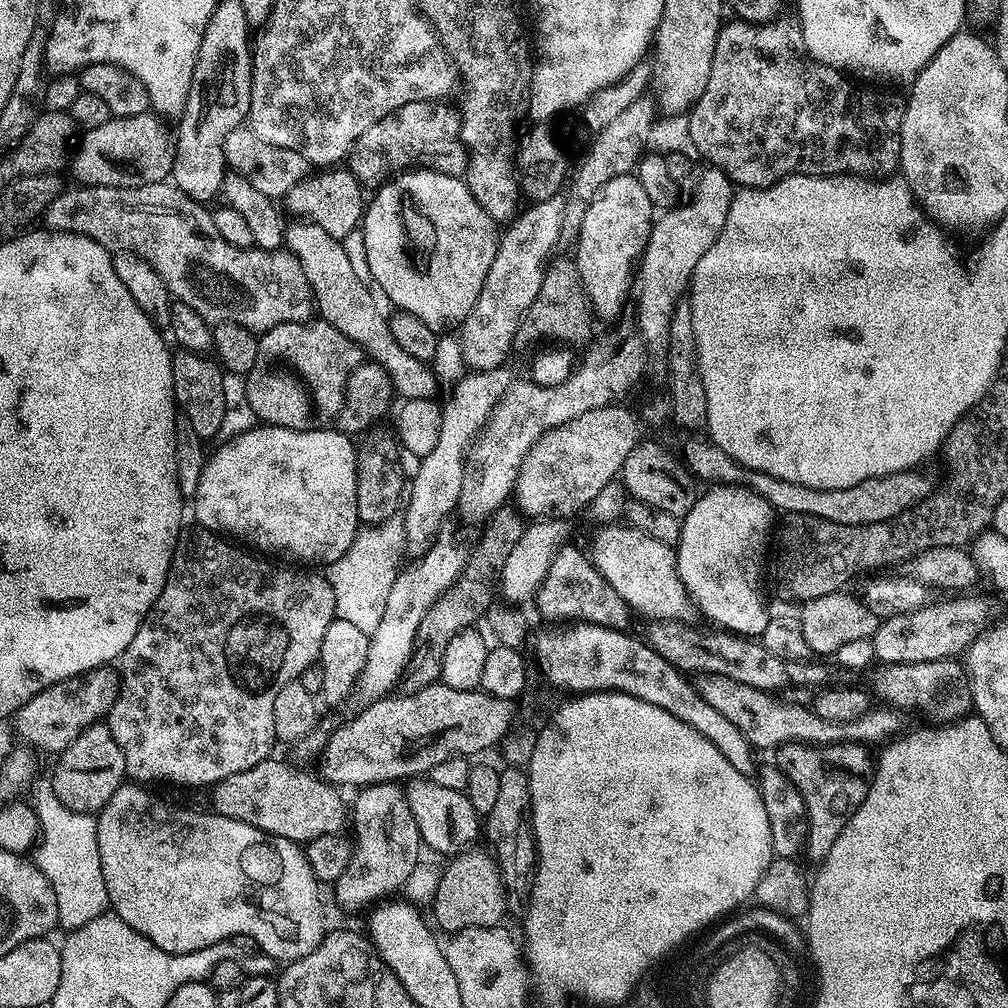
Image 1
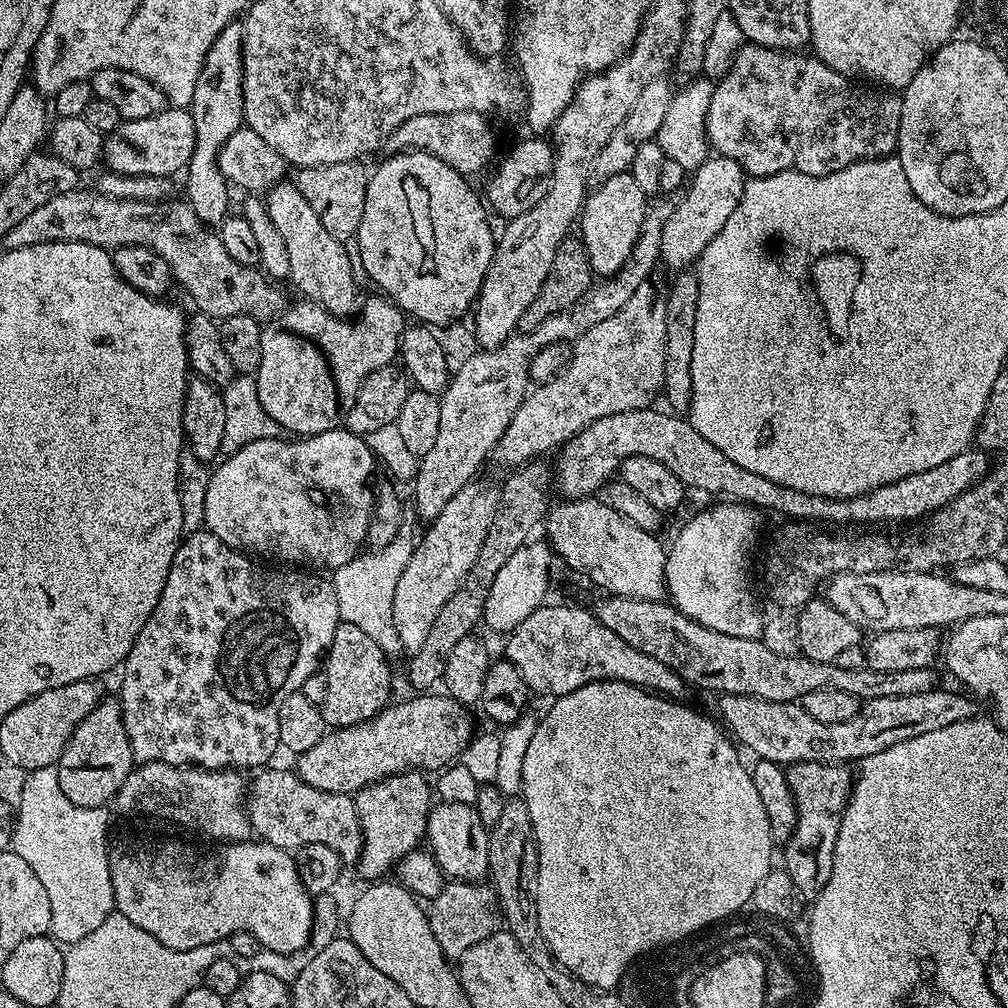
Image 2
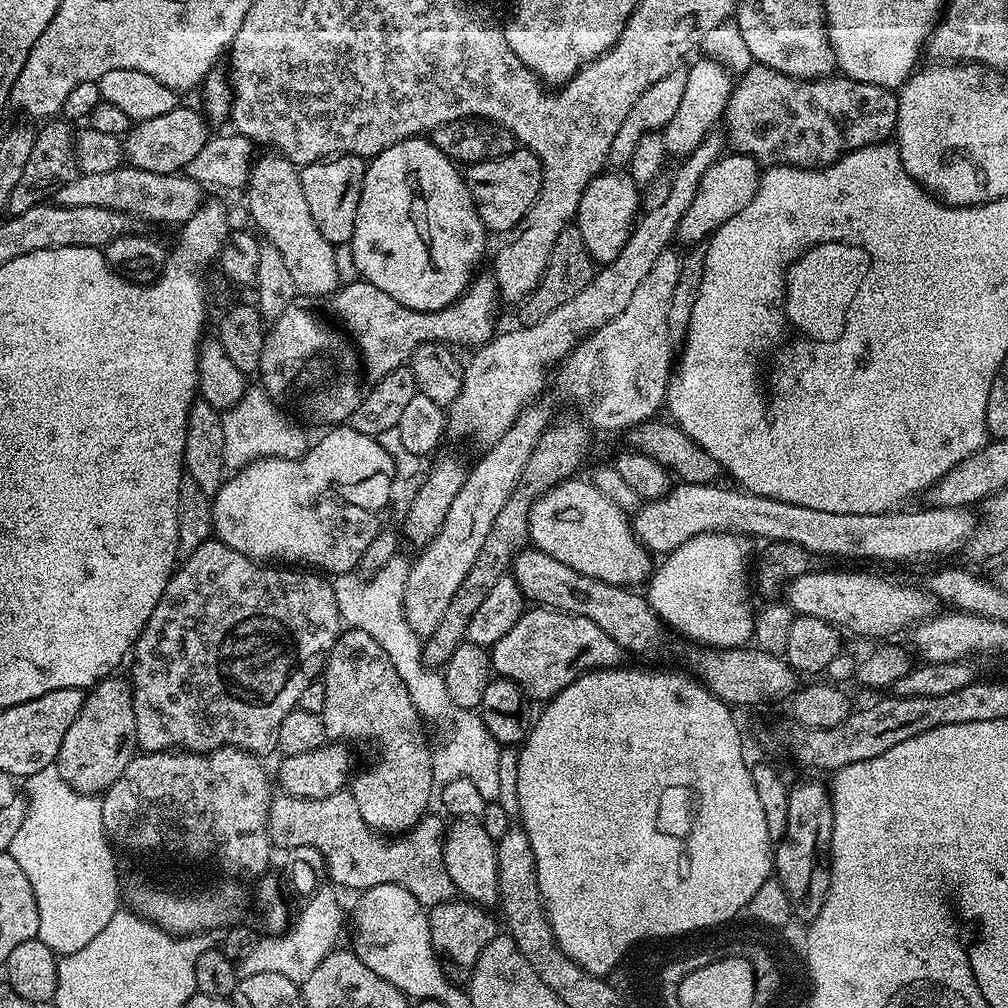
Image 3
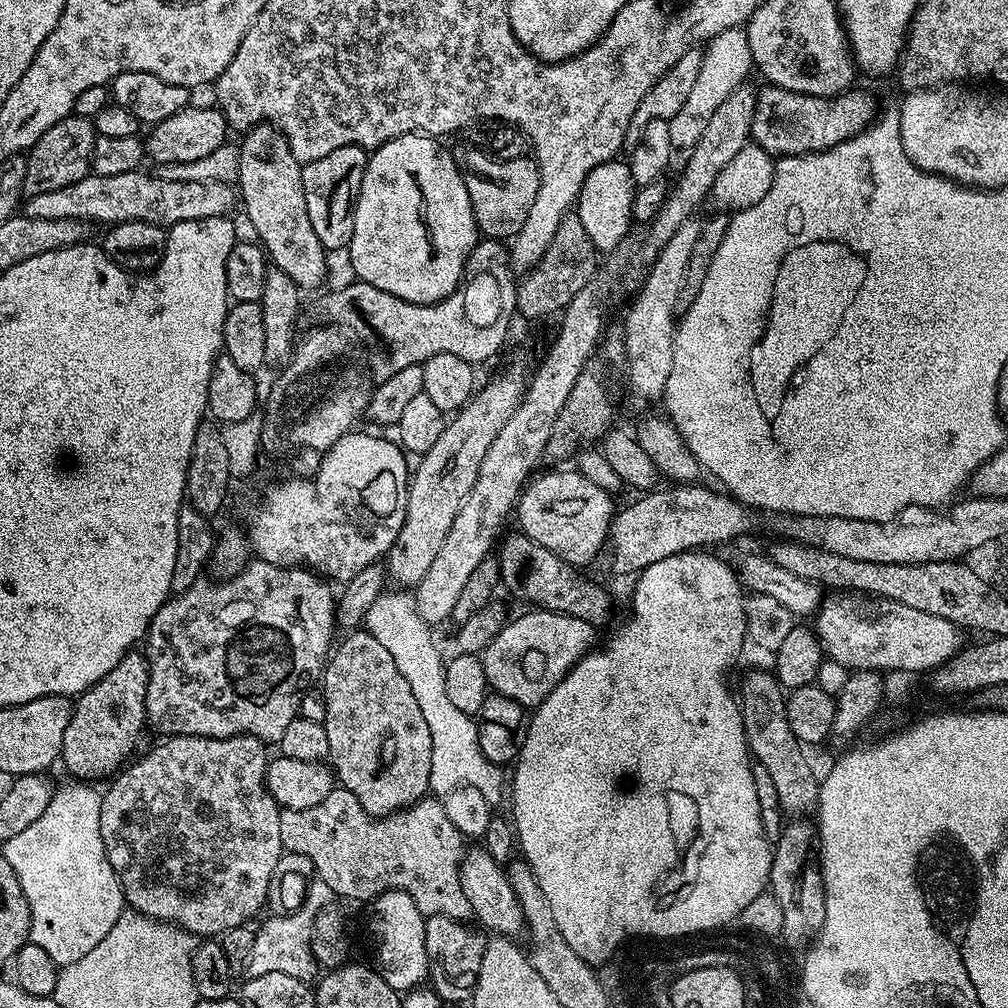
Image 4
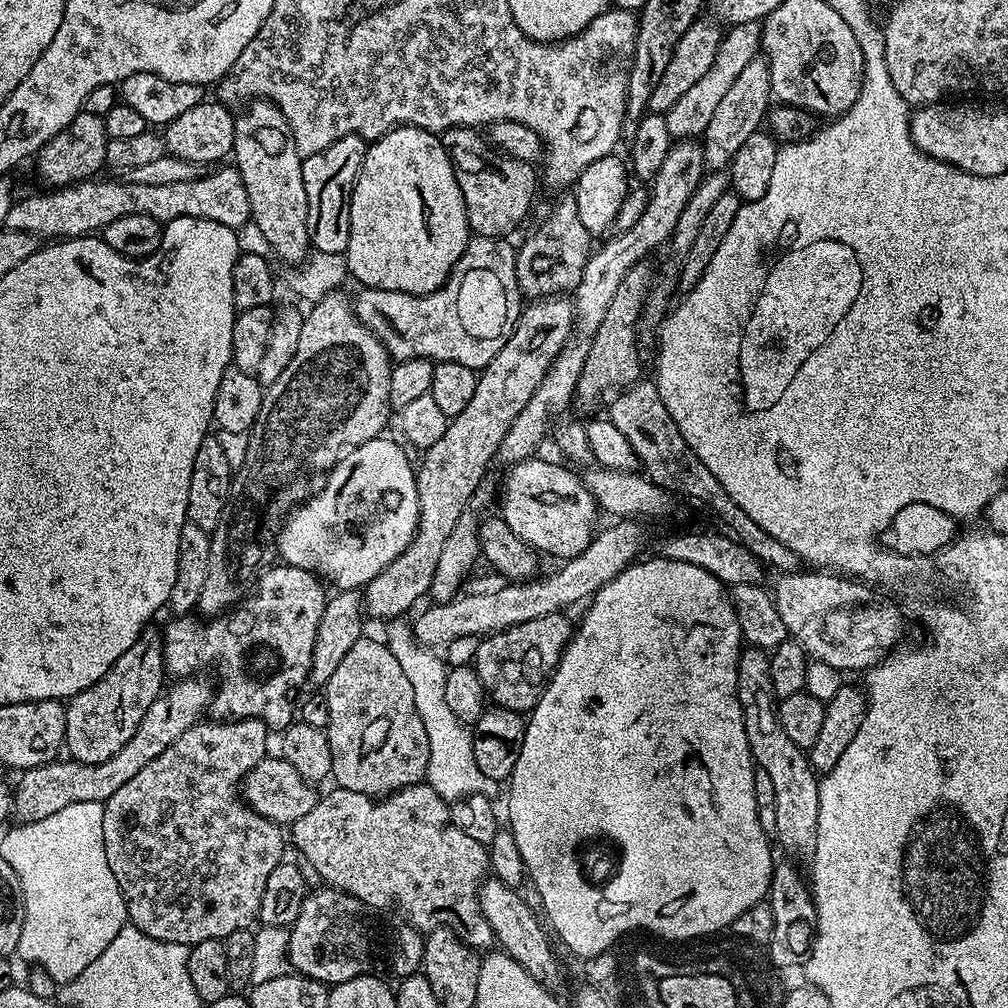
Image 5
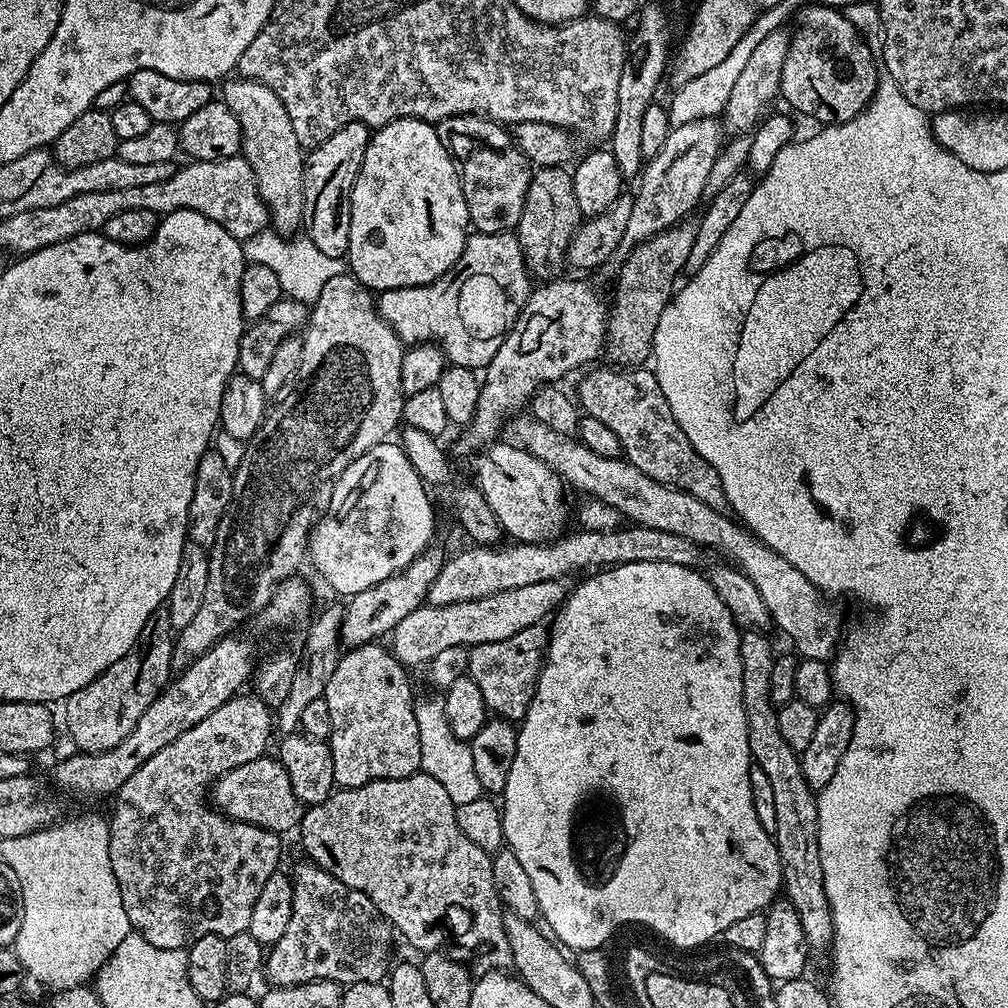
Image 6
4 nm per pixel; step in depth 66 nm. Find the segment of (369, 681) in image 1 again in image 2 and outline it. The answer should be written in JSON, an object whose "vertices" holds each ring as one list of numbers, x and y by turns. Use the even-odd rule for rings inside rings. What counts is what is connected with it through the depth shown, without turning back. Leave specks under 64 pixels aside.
{"vertices":[[479,482,467,484,450,498,450,502,446,502,442,514,430,521,425,532,423,529,414,554,410,562,406,562,406,570,402,570,402,578,398,578,398,587,394,590,396,630,405,653,422,650,422,642,426,642,426,634,430,634,438,610,454,598,454,590,458,590,466,574,470,574,470,566,474,566,474,558,478,558,478,550,482,550,490,518,499,501,500,493,495,487]]}

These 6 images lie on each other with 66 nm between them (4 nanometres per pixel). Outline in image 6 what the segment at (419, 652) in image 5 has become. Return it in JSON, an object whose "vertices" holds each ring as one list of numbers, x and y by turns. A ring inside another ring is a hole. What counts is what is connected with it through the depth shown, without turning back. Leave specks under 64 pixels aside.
{"vertices":[[417,699,415,705,418,718,418,742,422,746,420,771,430,774,430,778,434,778,437,782,442,782,446,794,450,794,450,798,457,805,474,802,484,792,484,787,482,782,478,782,478,774,474,774,474,754,471,747,457,738,454,730,450,730,450,722,439,699]]}

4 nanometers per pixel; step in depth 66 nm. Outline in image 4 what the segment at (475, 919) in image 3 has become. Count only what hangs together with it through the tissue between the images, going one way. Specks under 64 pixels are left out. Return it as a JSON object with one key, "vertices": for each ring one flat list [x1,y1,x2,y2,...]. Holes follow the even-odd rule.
{"vertices":[[430,916,425,922,425,946,429,958,427,979,448,1006,460,1004,463,1000,464,1003,471,1001,478,970,482,970,482,954,486,954,489,937,479,927,472,926,471,923,445,916]]}

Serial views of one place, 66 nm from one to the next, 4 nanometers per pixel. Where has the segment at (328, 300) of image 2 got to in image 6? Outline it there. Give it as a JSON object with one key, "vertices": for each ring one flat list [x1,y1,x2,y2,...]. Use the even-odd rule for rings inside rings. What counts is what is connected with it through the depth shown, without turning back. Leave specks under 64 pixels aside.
{"vertices":[[228,78,223,81,222,102,238,118,240,127,240,151,250,162,258,186,258,194,268,207,271,227,281,234,296,234,304,223,304,161,305,149,294,134,294,122,282,106,282,98,257,80]]}

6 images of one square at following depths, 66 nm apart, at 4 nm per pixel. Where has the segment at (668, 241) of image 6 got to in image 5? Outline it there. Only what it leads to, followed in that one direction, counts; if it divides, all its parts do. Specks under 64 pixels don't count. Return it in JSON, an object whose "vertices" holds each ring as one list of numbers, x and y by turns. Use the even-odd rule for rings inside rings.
{"vertices":[[641,262,630,266,626,270,626,278,618,285,614,298,610,298,610,306,598,330,592,335,590,354,586,354,586,366,582,366,582,374,578,378,575,403,581,404,586,411,592,412,600,403,605,403,604,395,608,388,623,390,631,388,641,379,640,348,636,345,636,327,644,316,644,308,648,304,648,295,652,293,654,279,652,280,651,263]]}

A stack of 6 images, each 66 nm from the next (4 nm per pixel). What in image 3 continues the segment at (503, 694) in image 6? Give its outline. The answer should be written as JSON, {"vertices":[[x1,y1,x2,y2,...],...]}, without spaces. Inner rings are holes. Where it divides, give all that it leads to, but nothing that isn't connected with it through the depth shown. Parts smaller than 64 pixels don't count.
{"vertices":[[532,606,491,646,490,655,492,670,497,677,513,680,524,691,525,697,532,699,533,696,539,702,547,702,584,673,617,667,626,652,610,638,610,634,606,634,606,630,594,626,590,618,559,612,557,608]]}

